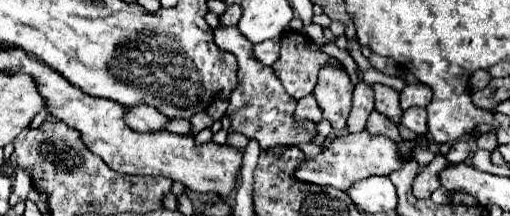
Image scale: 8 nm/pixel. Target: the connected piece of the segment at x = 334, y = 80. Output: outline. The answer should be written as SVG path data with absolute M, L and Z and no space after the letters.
M332 65L320 69L314 97L322 109L322 117L328 119L336 131L342 131L346 127L346 119L352 107L352 91L354 85L344 69Z

